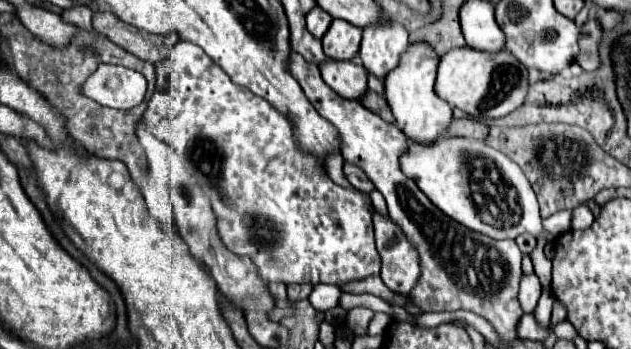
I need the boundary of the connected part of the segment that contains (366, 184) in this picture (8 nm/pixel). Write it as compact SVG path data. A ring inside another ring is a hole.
M345 163L345 165L343 165L343 171L345 171L347 181L349 181L355 189L359 189L359 191L363 191L363 193L371 193L371 191L375 189L375 185L367 179L367 175L365 175L363 171L359 171L357 165Z

